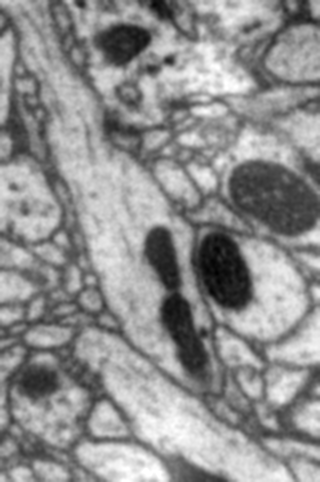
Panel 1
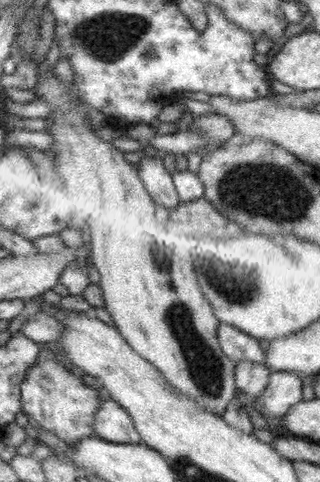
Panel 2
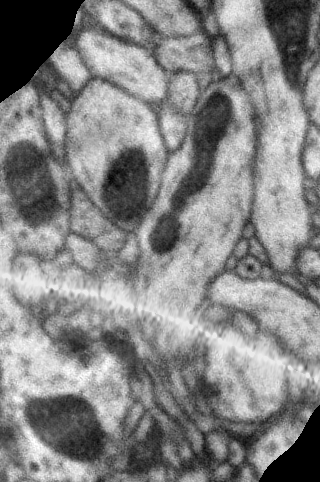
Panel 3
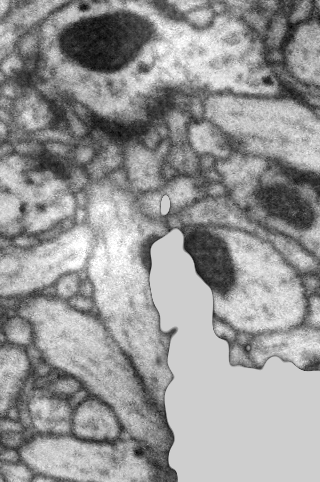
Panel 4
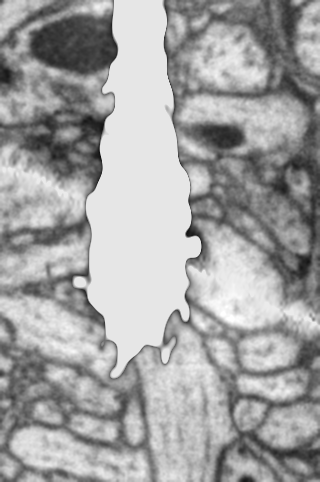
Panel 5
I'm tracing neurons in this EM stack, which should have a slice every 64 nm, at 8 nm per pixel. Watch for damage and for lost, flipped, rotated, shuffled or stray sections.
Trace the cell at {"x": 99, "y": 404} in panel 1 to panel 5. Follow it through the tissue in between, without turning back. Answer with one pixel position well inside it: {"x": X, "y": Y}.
{"x": 96, "y": 429}

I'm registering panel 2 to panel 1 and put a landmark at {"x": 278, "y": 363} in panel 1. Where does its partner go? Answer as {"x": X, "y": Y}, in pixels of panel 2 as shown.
{"x": 290, "y": 363}

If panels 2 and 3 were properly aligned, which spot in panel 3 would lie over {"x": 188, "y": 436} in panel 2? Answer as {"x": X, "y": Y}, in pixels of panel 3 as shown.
{"x": 268, "y": 89}

